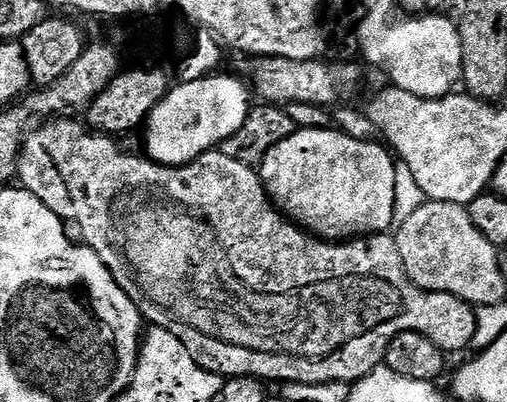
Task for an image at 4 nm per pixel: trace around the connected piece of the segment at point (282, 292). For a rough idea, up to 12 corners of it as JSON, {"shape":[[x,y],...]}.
{"shape":[[75,118],[18,185],[202,370],[354,384],[472,345],[390,233],[314,237],[222,152]]}

